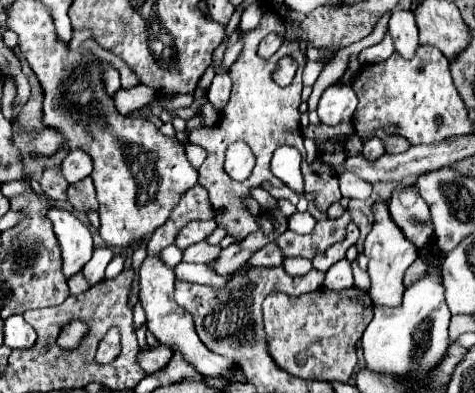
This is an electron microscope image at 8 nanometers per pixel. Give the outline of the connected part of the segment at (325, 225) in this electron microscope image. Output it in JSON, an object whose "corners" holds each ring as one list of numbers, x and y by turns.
{"corners":[[345,211,339,219,329,219,329,217,319,219,315,229,307,235,285,231,279,239,275,239,275,243,281,249,283,257,313,259,315,255,327,251,327,247,335,245,335,241,343,241,349,223,351,223,351,215,349,211]]}

